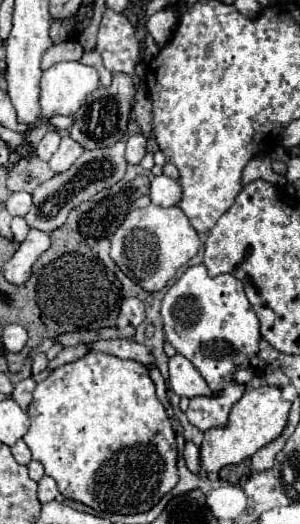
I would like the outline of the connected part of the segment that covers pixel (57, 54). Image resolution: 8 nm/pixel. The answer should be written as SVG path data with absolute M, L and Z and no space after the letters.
M67 41L61 45L53 45L45 51L41 67L49 69L51 65L55 65L59 61L79 61L81 55L83 55L83 47L79 41Z

